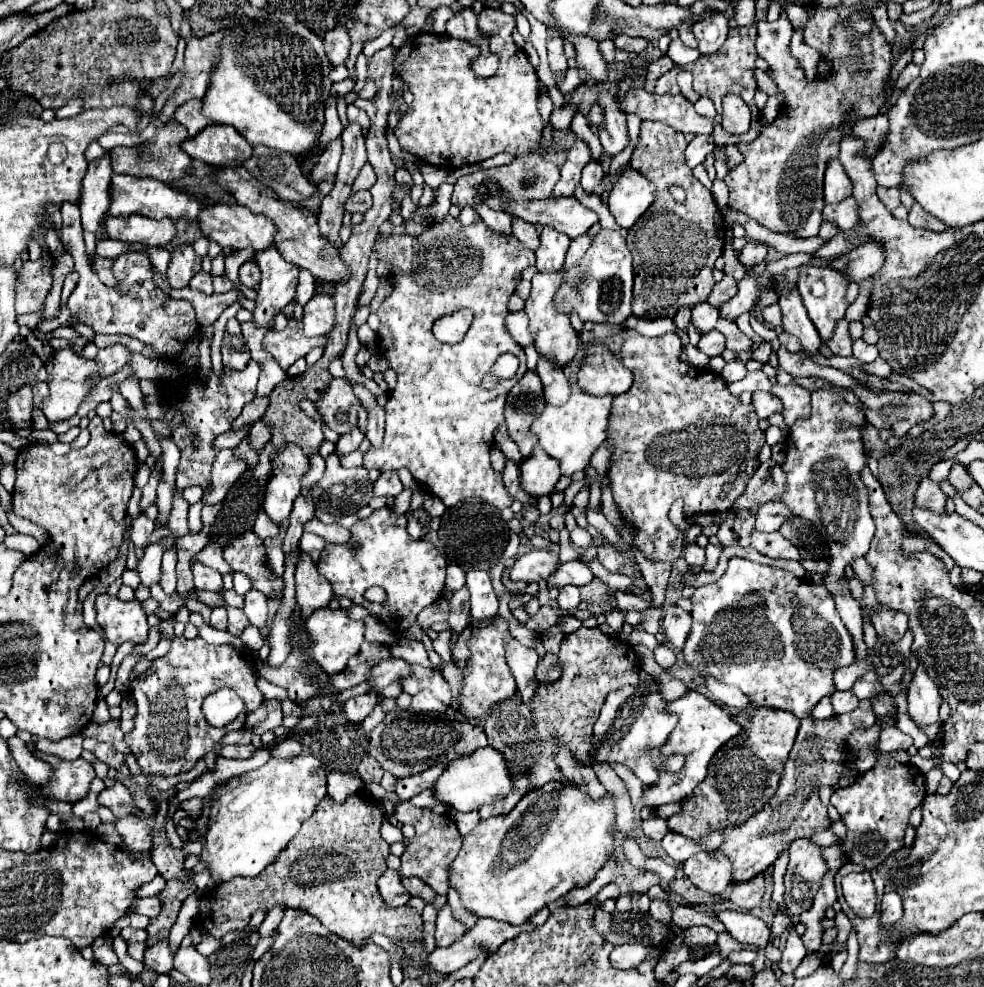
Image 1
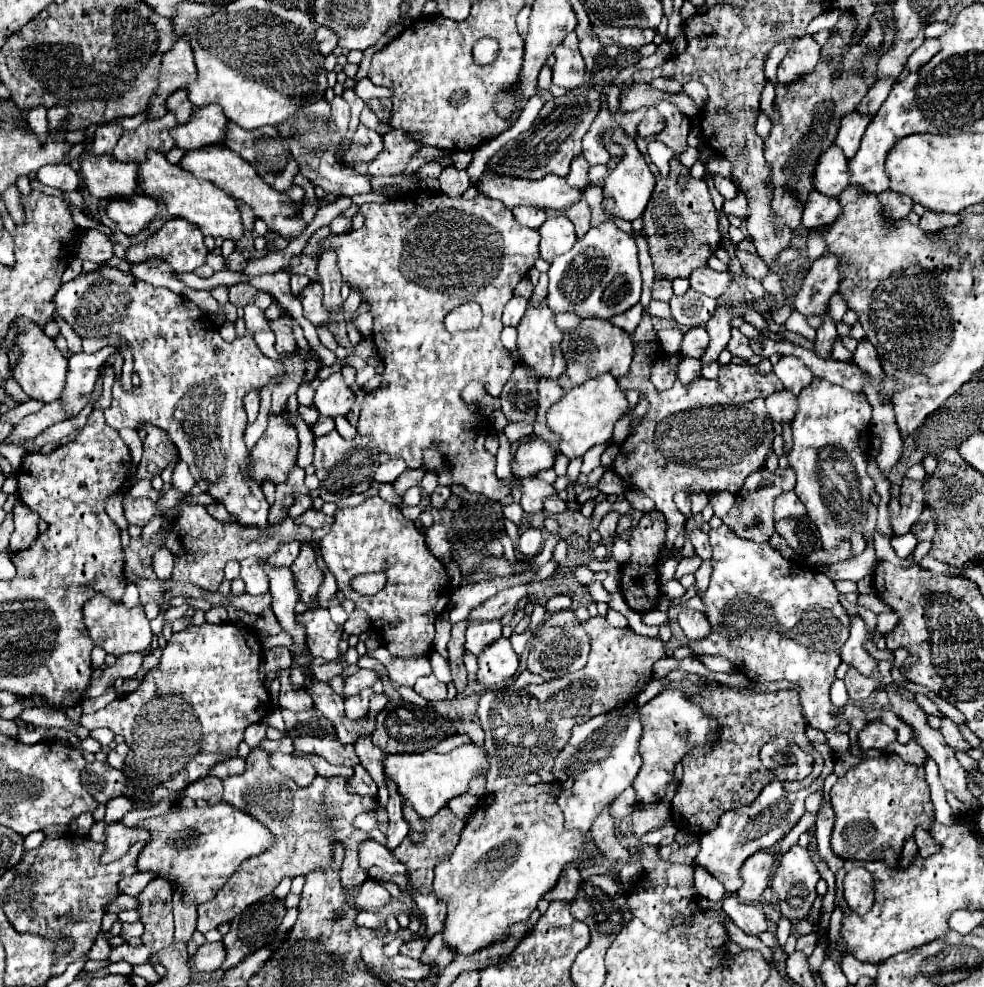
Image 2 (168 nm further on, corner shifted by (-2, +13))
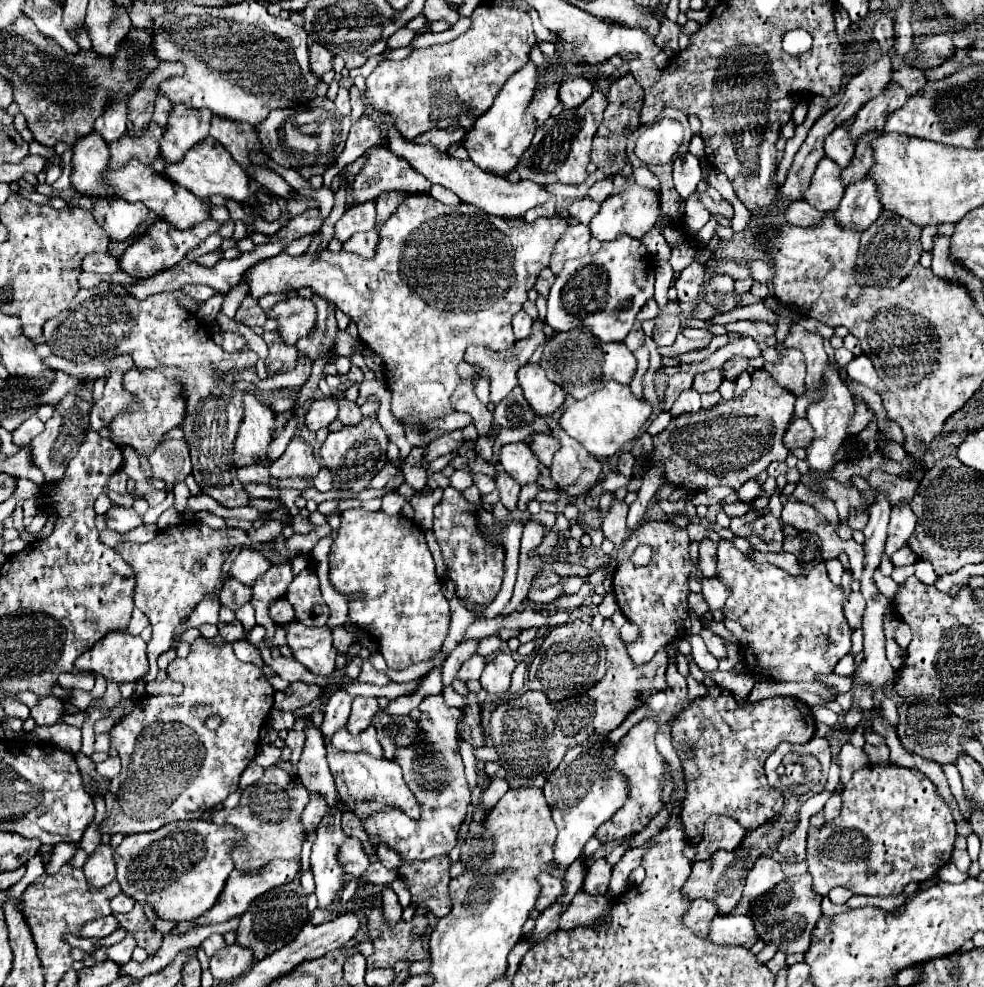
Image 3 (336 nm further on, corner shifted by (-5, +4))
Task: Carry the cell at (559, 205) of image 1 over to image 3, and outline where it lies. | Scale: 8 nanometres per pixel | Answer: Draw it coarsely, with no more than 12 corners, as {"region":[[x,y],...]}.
{"region":[[395,129],[389,147],[431,183],[487,215],[523,217],[553,197]]}

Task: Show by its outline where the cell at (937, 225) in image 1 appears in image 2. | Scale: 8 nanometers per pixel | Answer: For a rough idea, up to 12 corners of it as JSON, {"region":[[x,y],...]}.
{"region":[[926,210],[920,228],[936,234],[958,226],[960,216]]}

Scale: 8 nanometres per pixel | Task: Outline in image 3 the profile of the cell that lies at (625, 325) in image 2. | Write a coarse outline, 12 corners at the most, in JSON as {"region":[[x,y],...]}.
{"region":[[653,299],[637,313],[637,321],[655,319],[657,303]]}

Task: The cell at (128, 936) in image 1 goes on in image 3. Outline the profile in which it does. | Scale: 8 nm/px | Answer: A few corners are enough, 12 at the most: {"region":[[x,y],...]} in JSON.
{"region":[[127,935],[109,947],[107,959],[125,965],[131,959],[137,939]]}

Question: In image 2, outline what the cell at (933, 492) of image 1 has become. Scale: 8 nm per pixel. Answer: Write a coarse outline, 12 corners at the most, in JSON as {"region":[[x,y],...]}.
{"region":[[904,478],[900,516],[892,520],[894,536],[910,526],[926,508],[922,482]]}

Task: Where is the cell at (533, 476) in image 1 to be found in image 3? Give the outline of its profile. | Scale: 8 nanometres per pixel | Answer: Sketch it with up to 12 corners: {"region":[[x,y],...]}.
{"region":[[527,443],[503,445],[499,461],[519,485],[539,477]]}

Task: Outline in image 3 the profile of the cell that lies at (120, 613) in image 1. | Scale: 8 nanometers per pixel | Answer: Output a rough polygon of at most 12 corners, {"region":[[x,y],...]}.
{"region":[[109,631],[77,667],[117,683],[147,667],[141,635]]}

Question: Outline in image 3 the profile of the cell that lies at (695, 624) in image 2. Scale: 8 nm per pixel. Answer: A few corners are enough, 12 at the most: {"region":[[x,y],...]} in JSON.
{"region":[[701,629],[709,653],[717,659],[727,655],[723,639],[709,629]]}

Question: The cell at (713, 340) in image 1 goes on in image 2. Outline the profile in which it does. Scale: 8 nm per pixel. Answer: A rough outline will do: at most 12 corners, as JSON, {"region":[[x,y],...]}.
{"region":[[690,328],[682,340],[680,360],[700,358],[708,346],[708,332]]}

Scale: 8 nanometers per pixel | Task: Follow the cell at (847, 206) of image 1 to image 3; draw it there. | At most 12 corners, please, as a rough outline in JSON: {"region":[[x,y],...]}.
{"region":[[793,201],[785,211],[791,225],[815,227],[823,213],[805,201]]}

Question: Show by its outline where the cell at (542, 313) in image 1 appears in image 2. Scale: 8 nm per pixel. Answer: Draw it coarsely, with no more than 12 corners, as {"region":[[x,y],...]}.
{"region":[[530,304],[518,326],[518,360],[534,378],[566,370],[554,312]]}

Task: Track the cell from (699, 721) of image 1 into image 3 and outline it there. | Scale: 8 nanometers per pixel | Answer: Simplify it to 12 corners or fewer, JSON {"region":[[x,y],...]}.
{"region":[[657,719],[617,745],[613,767],[631,791],[599,827],[603,843],[639,833],[663,809]]}

